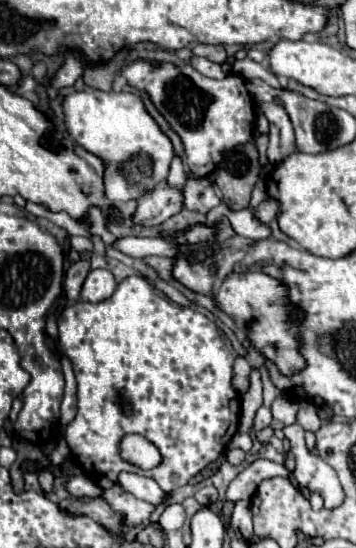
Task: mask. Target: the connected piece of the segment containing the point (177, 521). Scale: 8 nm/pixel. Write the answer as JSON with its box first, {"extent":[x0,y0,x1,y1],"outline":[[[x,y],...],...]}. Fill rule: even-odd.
{"extent":[160,503,186,531],"outline":[[[170,503],[166,505],[166,509],[162,511],[160,515],[160,527],[164,531],[174,531],[174,529],[180,529],[186,521],[186,513],[184,513],[184,507],[180,503]]]}

